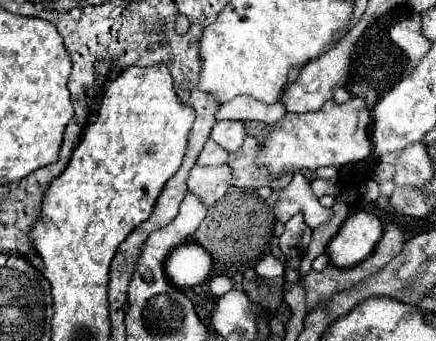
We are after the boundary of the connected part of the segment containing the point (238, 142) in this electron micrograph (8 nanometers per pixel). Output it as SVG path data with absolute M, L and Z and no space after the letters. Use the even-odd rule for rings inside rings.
M217 121L211 129L211 139L227 151L237 151L247 137L243 121Z

